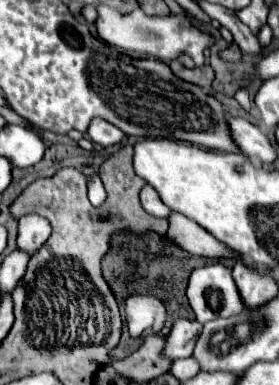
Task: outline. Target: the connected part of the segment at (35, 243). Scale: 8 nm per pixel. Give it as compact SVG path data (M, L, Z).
M26 214L20 218L20 226L18 226L18 246L22 250L28 250L32 256L48 240L50 232L52 226L44 216Z

